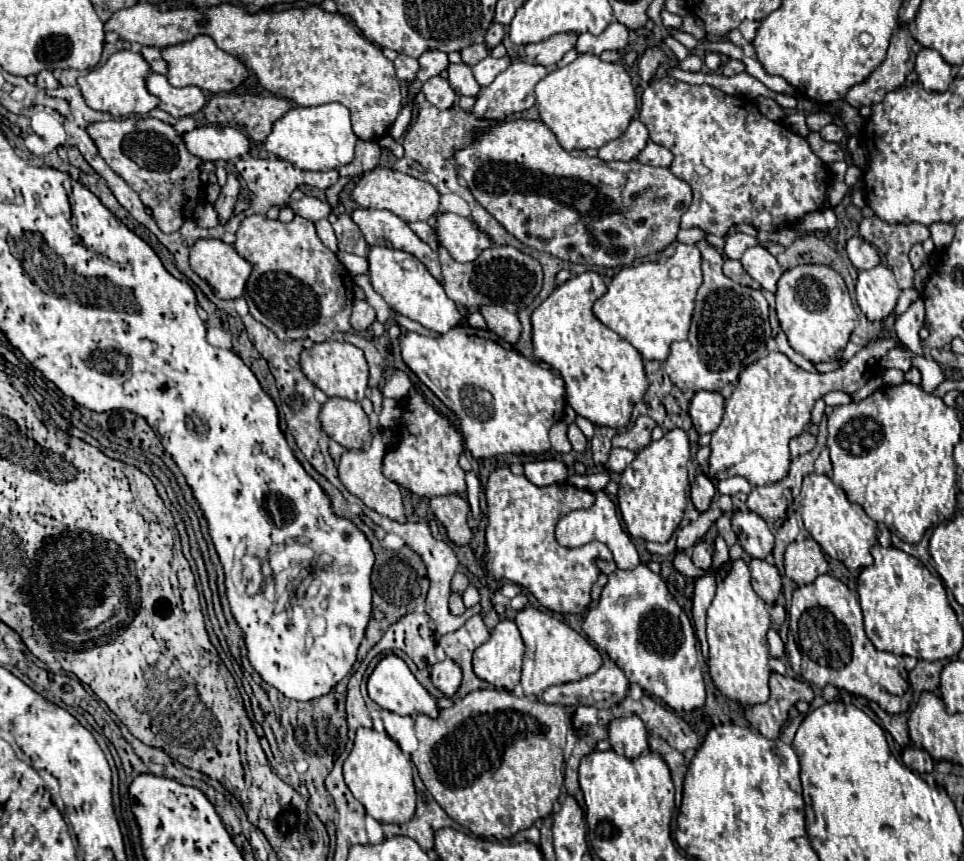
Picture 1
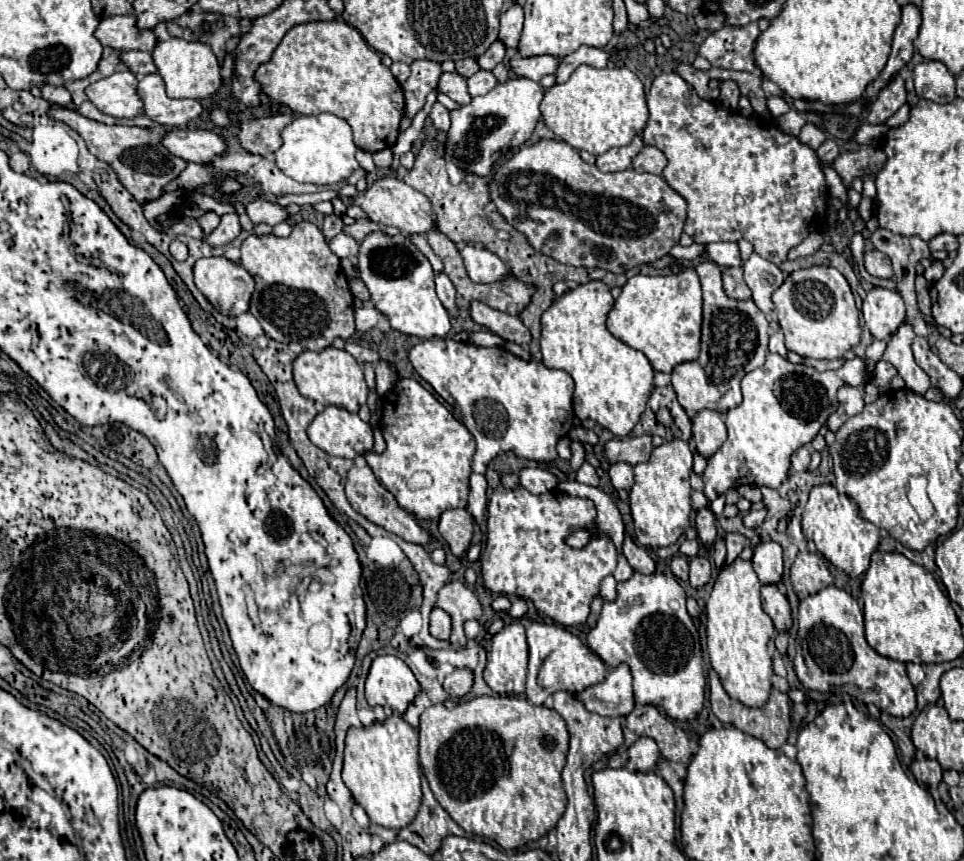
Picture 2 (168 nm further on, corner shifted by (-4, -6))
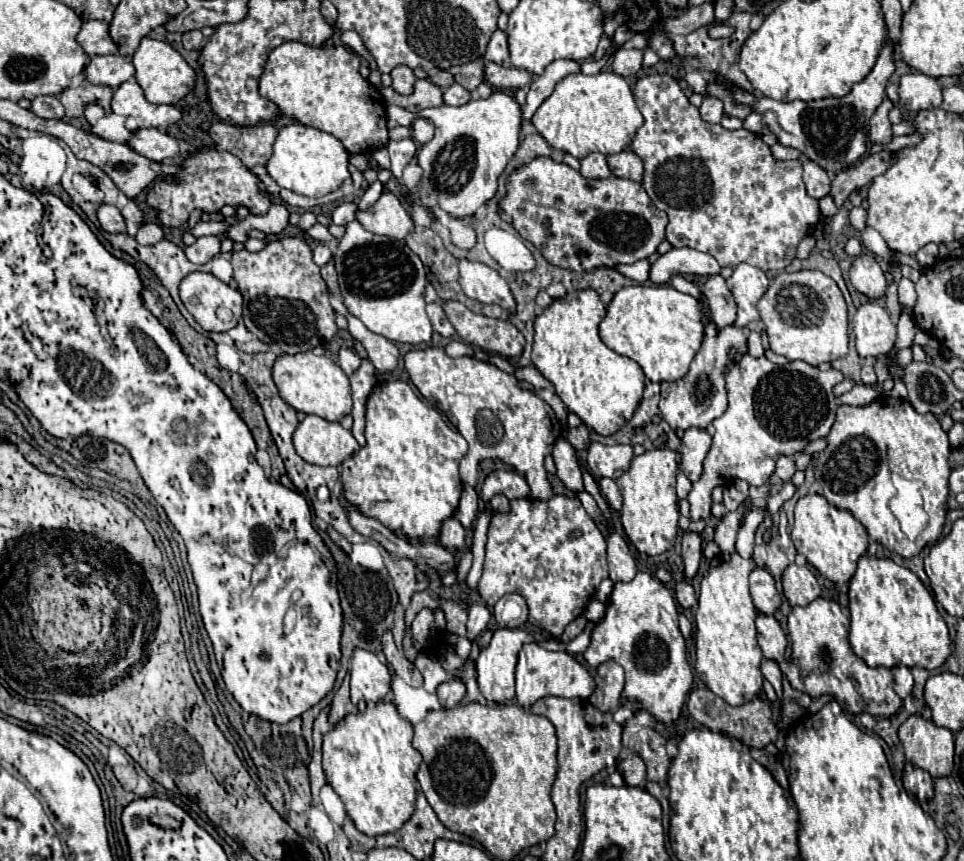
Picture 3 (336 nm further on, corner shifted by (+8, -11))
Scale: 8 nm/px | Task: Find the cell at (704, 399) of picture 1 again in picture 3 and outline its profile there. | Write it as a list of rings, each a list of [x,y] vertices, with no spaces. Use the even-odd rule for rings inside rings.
[[[688,428],[682,436],[682,446],[680,446],[682,468],[692,482],[698,480],[702,474],[702,462],[710,450],[710,444],[712,436],[702,428]]]

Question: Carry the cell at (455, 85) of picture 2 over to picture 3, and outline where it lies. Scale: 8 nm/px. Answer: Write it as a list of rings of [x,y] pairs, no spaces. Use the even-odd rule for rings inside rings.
[[[377,70],[370,73],[368,80],[378,88],[378,92],[384,96],[386,104],[396,104],[410,112],[420,112],[424,108],[444,104],[442,90],[432,80],[416,80],[414,92],[410,96],[398,96],[390,86],[382,86],[381,74]]]

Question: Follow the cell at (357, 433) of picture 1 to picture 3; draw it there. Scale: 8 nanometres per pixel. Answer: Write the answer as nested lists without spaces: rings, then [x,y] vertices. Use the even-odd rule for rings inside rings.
[[[306,416],[294,432],[296,452],[310,464],[340,466],[360,450],[350,430],[340,422],[328,422],[320,416]]]

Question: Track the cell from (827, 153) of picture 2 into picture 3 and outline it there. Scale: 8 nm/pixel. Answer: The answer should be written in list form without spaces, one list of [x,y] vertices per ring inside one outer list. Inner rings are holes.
[[[804,158],[802,164],[804,164],[806,190],[810,192],[810,196],[814,196],[818,200],[824,198],[830,192],[830,174],[810,158]]]

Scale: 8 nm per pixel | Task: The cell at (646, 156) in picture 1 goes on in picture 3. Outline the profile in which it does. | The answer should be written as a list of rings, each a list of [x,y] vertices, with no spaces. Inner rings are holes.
[[[630,148],[608,156],[608,166],[610,166],[612,174],[618,176],[618,178],[628,178],[628,180],[642,182],[644,162]]]

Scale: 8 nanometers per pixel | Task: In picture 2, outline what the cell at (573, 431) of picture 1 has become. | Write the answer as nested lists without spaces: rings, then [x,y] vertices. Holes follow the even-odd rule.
[[[582,463],[582,467],[576,471],[576,481],[578,483],[584,483],[584,485],[590,485],[590,487],[598,487],[598,475],[594,471],[594,467],[590,463]]]

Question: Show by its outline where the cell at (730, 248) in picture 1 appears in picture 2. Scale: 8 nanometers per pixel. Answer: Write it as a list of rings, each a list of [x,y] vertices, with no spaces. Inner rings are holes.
[[[708,243],[704,247],[704,259],[720,267],[740,267],[740,251],[736,243]]]

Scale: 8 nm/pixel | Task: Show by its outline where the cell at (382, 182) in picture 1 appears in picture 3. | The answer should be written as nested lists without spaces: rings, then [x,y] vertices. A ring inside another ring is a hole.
[[[384,190],[382,196],[378,198],[378,202],[374,206],[370,206],[368,210],[358,208],[356,220],[368,232],[388,236],[394,240],[402,240],[414,230],[414,222],[410,218],[408,210],[404,208],[402,200],[388,190]]]

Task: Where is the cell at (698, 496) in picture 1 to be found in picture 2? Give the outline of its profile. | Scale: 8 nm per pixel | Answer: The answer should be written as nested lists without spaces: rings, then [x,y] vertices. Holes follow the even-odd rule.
[[[708,507],[696,513],[696,531],[698,531],[698,539],[704,545],[704,549],[710,549],[716,539],[716,517],[710,513]]]

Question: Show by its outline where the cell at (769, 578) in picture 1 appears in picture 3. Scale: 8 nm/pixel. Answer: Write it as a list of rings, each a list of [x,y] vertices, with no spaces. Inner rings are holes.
[[[758,614],[756,616],[756,628],[758,628],[758,644],[764,652],[764,658],[778,660],[784,656],[786,650],[786,634],[778,620],[774,616]]]

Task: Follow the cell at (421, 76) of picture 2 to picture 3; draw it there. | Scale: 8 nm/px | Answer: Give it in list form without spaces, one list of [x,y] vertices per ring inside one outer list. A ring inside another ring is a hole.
[[[396,66],[392,70],[392,88],[398,94],[404,94],[404,96],[412,94],[414,92],[414,82],[416,82],[416,76],[408,66]]]

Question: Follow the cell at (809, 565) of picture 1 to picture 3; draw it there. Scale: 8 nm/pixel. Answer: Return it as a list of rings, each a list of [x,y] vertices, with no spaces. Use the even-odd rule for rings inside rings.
[[[790,564],[782,574],[782,586],[790,606],[806,606],[820,596],[820,584],[808,566]]]

